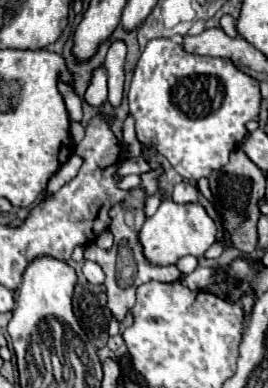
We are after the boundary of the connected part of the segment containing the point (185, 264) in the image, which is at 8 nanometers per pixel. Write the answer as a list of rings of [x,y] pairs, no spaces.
[[[184,256],[184,258],[178,260],[176,266],[178,266],[178,270],[180,270],[182,274],[190,274],[190,272],[196,270],[196,266],[198,266],[198,258],[196,258],[196,256]]]

